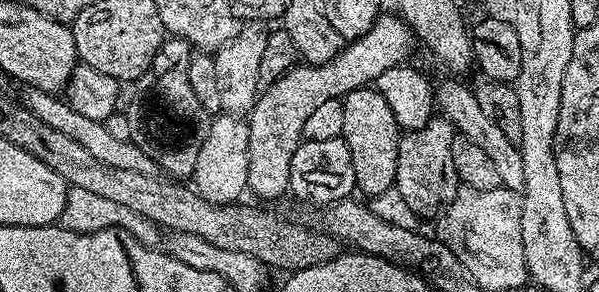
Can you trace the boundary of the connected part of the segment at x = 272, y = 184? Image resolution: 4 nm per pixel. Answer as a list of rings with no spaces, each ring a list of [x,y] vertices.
[[[379,16],[374,26],[362,37],[355,37],[328,63],[308,65],[299,63],[280,79],[259,92],[254,108],[248,114],[248,179],[249,192],[263,202],[272,203],[276,197],[287,196],[290,188],[292,155],[302,144],[302,128],[308,115],[328,99],[346,96],[353,89],[360,89],[377,82],[388,67],[396,67],[407,60],[412,42],[412,30],[401,16]]]

